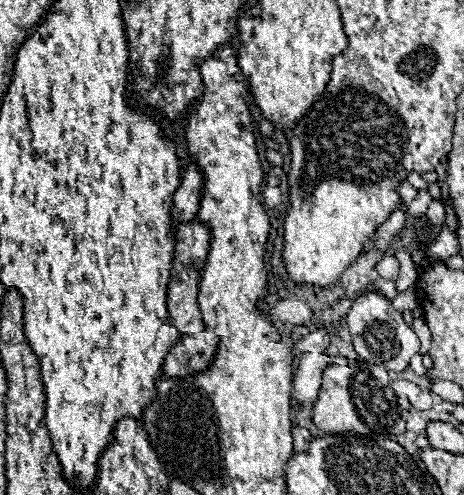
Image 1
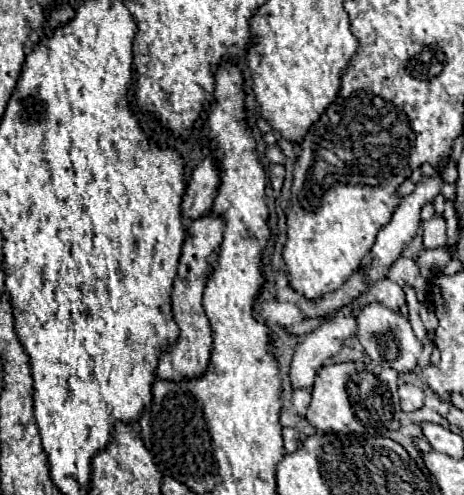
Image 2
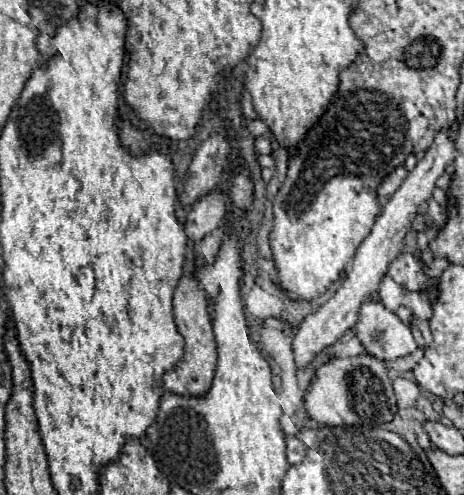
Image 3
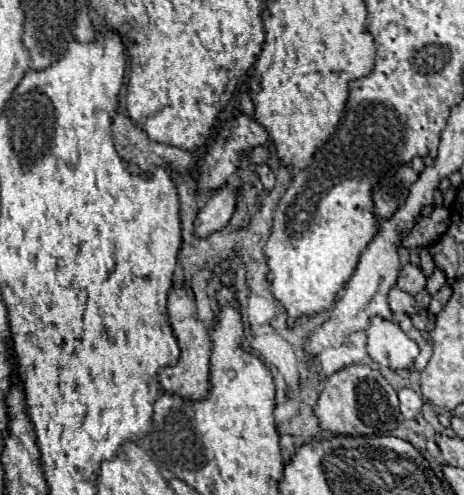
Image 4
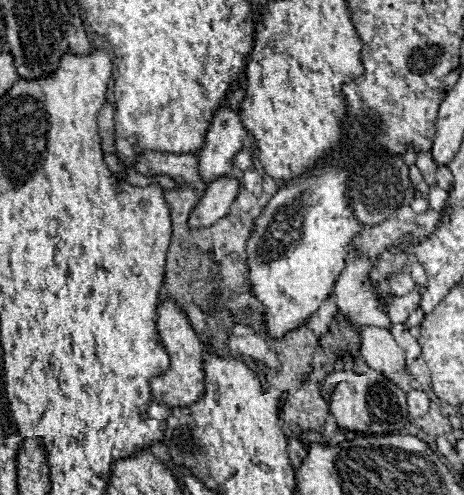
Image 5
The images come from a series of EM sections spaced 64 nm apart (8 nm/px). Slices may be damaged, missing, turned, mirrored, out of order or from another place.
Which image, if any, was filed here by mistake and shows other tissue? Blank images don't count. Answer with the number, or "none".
none

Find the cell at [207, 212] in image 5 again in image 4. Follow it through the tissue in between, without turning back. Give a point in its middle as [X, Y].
[217, 212]

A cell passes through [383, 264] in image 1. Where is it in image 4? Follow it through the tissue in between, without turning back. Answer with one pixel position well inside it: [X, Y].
[412, 280]

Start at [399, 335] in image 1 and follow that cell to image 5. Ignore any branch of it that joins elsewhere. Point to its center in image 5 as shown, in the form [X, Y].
[379, 350]

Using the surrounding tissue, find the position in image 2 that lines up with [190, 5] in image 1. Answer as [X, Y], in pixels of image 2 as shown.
[198, 7]

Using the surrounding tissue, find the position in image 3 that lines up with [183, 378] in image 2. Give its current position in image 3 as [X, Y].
[188, 386]

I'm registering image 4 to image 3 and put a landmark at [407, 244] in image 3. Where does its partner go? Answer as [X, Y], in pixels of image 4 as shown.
[412, 252]

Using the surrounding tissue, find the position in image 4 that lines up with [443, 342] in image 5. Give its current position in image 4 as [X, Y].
[453, 340]

